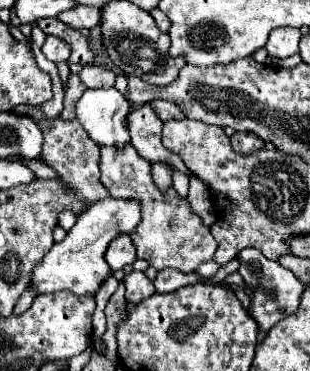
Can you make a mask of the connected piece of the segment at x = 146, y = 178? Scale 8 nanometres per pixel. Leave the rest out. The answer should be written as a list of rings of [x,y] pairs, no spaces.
[[[127,145],[125,149],[101,147],[101,183],[107,187],[111,197],[121,199],[141,199],[143,221],[131,233],[133,245],[137,247],[137,257],[145,259],[157,271],[175,267],[183,273],[195,271],[201,263],[211,261],[217,249],[217,241],[203,221],[191,213],[187,199],[179,199],[175,189],[161,193],[151,179],[151,163],[137,155],[137,151]]]

